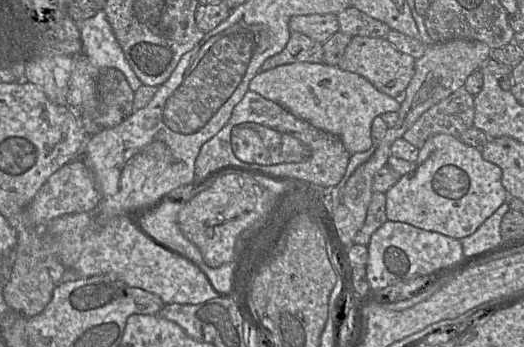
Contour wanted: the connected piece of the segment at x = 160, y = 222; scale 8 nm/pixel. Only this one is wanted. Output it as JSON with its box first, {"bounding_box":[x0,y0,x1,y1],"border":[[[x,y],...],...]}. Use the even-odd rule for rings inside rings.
{"bounding_box":[141,197,206,267],"border":[[[164,197],[164,202],[154,212],[146,214],[141,224],[163,247],[201,267],[206,263],[200,249],[183,235],[178,226],[178,214],[185,202]]]}

